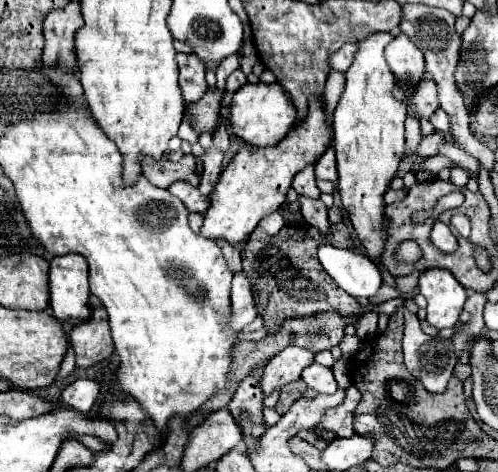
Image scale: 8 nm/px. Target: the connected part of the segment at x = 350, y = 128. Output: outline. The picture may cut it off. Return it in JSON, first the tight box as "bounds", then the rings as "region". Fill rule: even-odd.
{"bounds":[333,32,407,262],"region":[[[371,32],[363,40],[355,42],[357,52],[353,64],[345,72],[345,90],[333,116],[339,196],[357,238],[363,242],[373,262],[377,262],[377,252],[381,252],[381,232],[377,232],[377,220],[381,220],[381,208],[385,208],[383,194],[405,154],[403,124],[407,118],[407,106],[403,100],[393,96],[397,78],[383,56],[383,50],[391,40],[393,36],[389,32]]]}

